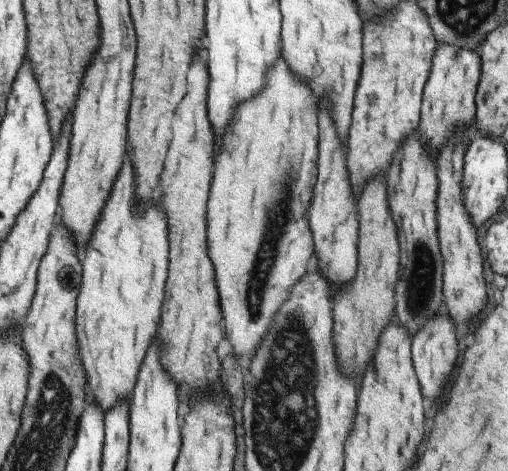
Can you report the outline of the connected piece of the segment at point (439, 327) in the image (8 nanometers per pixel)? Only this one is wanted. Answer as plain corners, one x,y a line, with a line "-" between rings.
438,311
438,314
432,316
425,324
425,328
418,330
411,340
413,370
415,370
415,376
419,380
419,390
427,400
435,400
441,394
441,390
451,374
451,368
455,364
455,356
457,356
457,344
455,344
453,323
445,311

